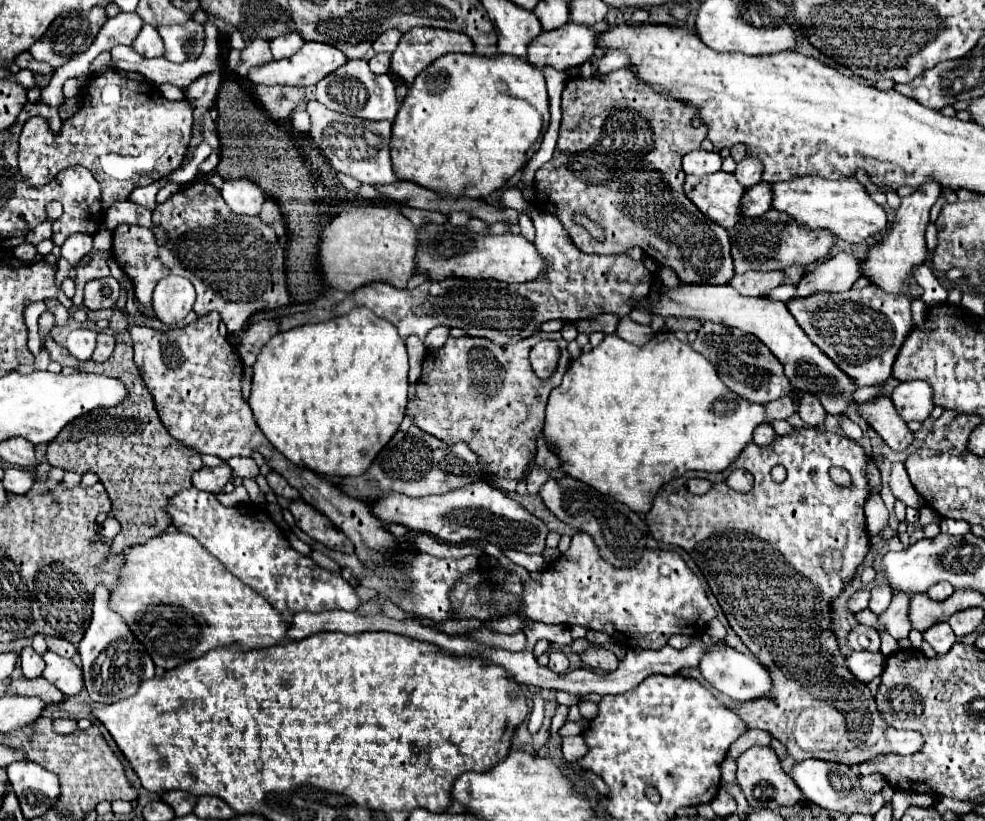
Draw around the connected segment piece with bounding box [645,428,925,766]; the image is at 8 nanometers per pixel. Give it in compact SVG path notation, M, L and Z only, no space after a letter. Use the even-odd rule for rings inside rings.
M801 428L789 436L777 436L775 442L765 448L749 442L741 456L719 474L687 472L685 476L667 482L657 492L651 510L645 514L647 530L657 542L681 546L697 562L731 628L773 678L773 692L769 698L739 704L735 712L747 728L767 730L771 736L781 740L795 762L819 758L857 766L881 754L909 756L919 752L925 744L921 732L893 730L887 726L867 684L859 682L845 668L845 658L839 654L839 646L831 632L829 604L849 584L857 566L869 552L869 534L863 514L863 504L869 496L865 464L867 456L855 440L831 432ZM777 464L787 468L787 478L781 484L771 480L771 468ZM831 466L849 470L851 484L837 486L829 478ZM735 468L745 468L753 474L755 484L751 492L741 494L725 484L725 478ZM689 478L707 478L715 482L715 486L703 496L695 496L685 486Z

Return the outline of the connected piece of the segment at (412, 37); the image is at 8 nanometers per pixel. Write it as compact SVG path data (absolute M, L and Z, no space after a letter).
M413 28L401 36L399 46L391 56L391 70L411 86L415 76L425 66L449 52L471 54L471 38L465 34L457 34L453 30Z

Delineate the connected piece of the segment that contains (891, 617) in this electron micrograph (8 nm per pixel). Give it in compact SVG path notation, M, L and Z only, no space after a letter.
M893 592L893 600L891 606L879 614L879 628L877 632L887 630L889 636L893 636L897 642L907 638L911 626L909 626L909 618L907 618L907 604L909 604L909 594L903 592Z

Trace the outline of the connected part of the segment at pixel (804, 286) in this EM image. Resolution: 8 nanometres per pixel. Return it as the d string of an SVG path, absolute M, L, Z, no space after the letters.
M839 252L837 256L819 264L813 272L807 272L797 288L799 296L813 292L845 292L861 276L861 258L851 252Z

